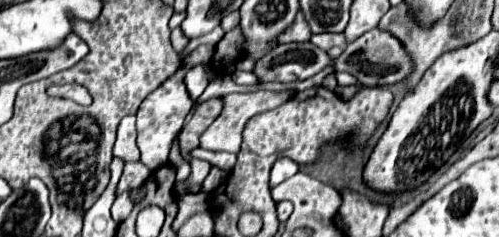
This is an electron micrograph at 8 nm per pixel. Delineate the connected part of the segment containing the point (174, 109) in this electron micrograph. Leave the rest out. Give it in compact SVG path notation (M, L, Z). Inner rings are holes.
M201 45L199 49L193 51L193 55L189 55L183 63L183 67L171 75L165 83L161 83L153 93L149 93L145 97L145 101L141 103L139 111L137 111L137 147L141 151L141 161L153 171L161 165L167 165L169 161L169 151L171 151L171 145L175 141L175 137L179 135L183 123L185 123L185 117L189 115L191 107L193 107L193 99L189 97L187 89L185 89L185 83L183 83L183 75L187 73L187 69L191 69L193 65L197 63L209 63L211 55L213 55L213 47L215 45Z

